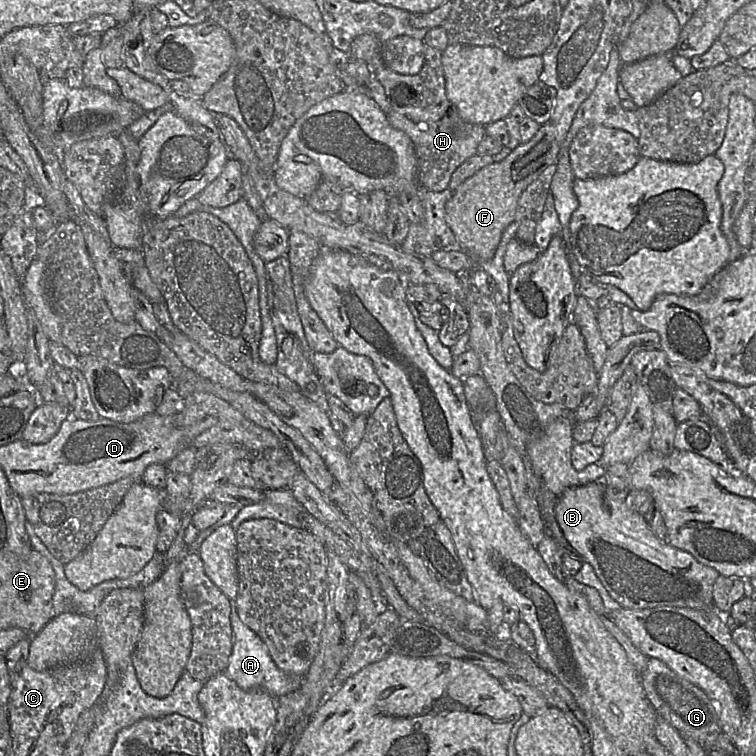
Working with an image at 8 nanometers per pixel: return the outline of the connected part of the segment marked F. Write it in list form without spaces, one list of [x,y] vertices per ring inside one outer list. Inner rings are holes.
[[[545,123],[531,140],[518,145],[505,159],[481,168],[453,190],[446,204],[446,221],[475,267],[494,257],[503,232],[514,221],[521,193],[548,167],[556,166],[559,148],[555,129]]]

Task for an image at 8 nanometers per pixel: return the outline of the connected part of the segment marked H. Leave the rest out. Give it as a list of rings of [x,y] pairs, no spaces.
[[[425,44],[424,64],[415,75],[397,73],[384,64],[376,72],[389,100],[388,120],[393,127],[404,132],[411,140],[419,166],[419,180],[424,189],[440,192],[448,188],[454,171],[469,157],[477,154],[478,145],[486,136],[485,126],[464,121],[446,95],[445,77],[442,66],[442,51]]]

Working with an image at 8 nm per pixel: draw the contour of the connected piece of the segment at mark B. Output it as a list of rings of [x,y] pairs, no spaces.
[[[562,417],[551,422],[536,440],[532,441],[528,447],[528,455],[533,464],[534,470],[539,479],[539,490],[536,495],[536,500],[540,508],[543,519],[545,520],[551,535],[555,538],[558,544],[562,547],[565,554],[569,554],[582,562],[591,564],[594,571],[610,596],[618,602],[622,607],[631,609],[646,609],[656,607],[686,607],[692,609],[709,609],[712,608],[712,594],[714,585],[719,573],[706,565],[698,562],[690,553],[675,548],[662,541],[651,529],[645,517],[640,513],[626,507],[626,499],[629,491],[625,489],[610,488],[605,481],[606,468],[600,463],[592,463],[586,466],[583,470],[576,470],[571,463],[571,451],[574,445],[572,436],[575,420],[570,417]]]

